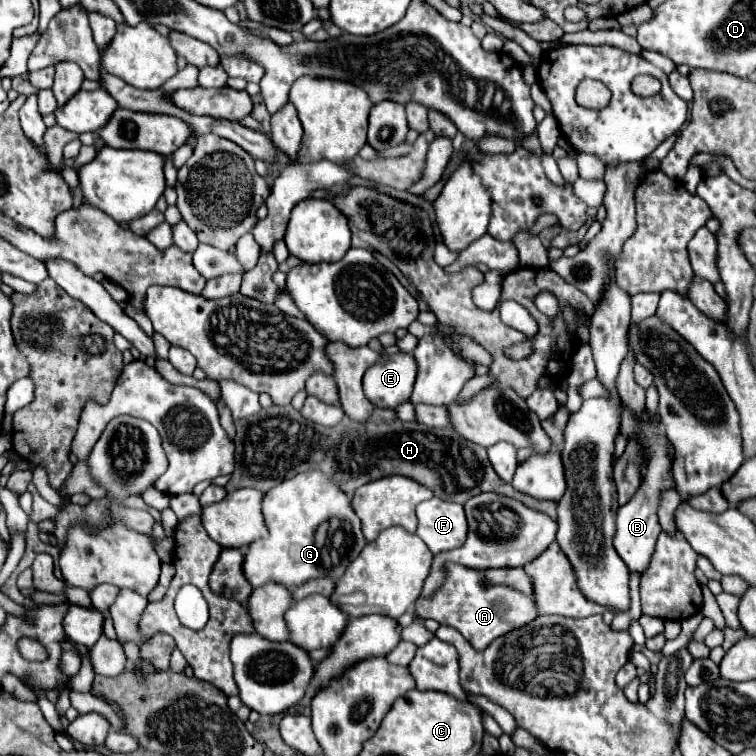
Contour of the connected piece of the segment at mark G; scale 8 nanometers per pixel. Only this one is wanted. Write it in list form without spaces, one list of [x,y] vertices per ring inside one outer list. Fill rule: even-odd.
[[[320,471],[300,473],[266,491],[262,511],[268,537],[248,545],[242,565],[244,577],[252,587],[272,581],[286,589],[296,589],[304,581],[316,577],[330,577],[336,581],[366,545],[360,531],[360,519],[354,515],[350,499]]]

